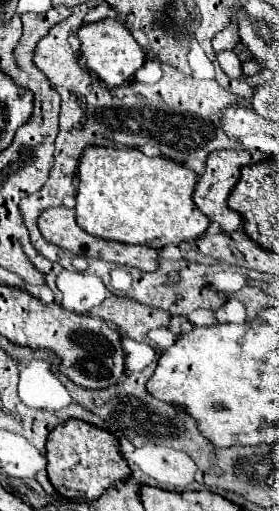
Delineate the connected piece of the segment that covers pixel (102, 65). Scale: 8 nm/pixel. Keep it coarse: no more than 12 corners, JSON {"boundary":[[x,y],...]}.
{"boundary":[[117,19],[83,25],[81,59],[107,87],[133,81],[143,47]]}

